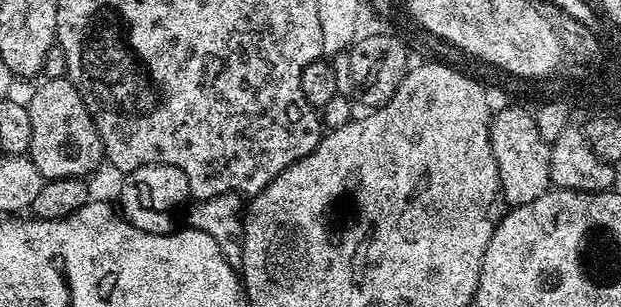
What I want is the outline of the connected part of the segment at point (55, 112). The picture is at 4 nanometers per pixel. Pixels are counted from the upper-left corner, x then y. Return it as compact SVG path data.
M52 77L43 82L28 100L32 115L32 143L28 156L47 181L65 177L89 178L89 173L104 161L100 131L69 77Z

